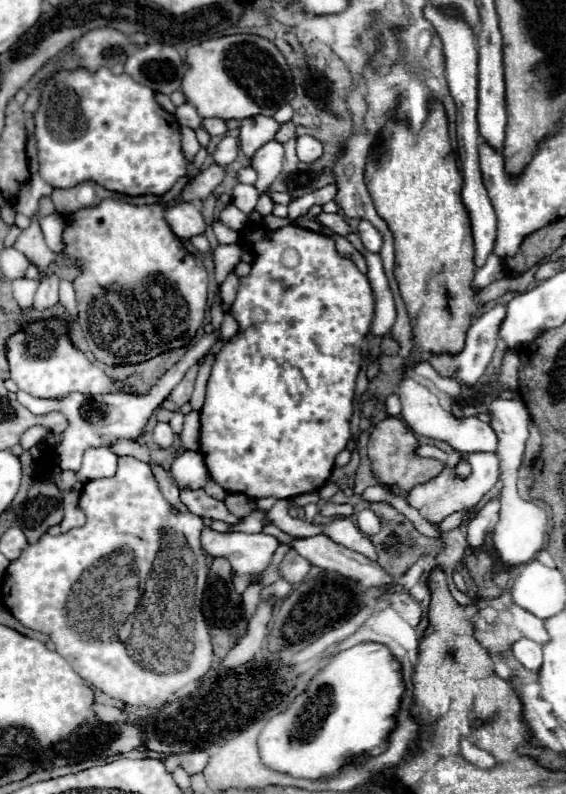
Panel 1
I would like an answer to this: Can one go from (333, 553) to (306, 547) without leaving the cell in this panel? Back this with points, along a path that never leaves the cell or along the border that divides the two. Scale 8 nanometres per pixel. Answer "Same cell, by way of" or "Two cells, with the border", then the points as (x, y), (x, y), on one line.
Same cell, by way of (321, 546)

